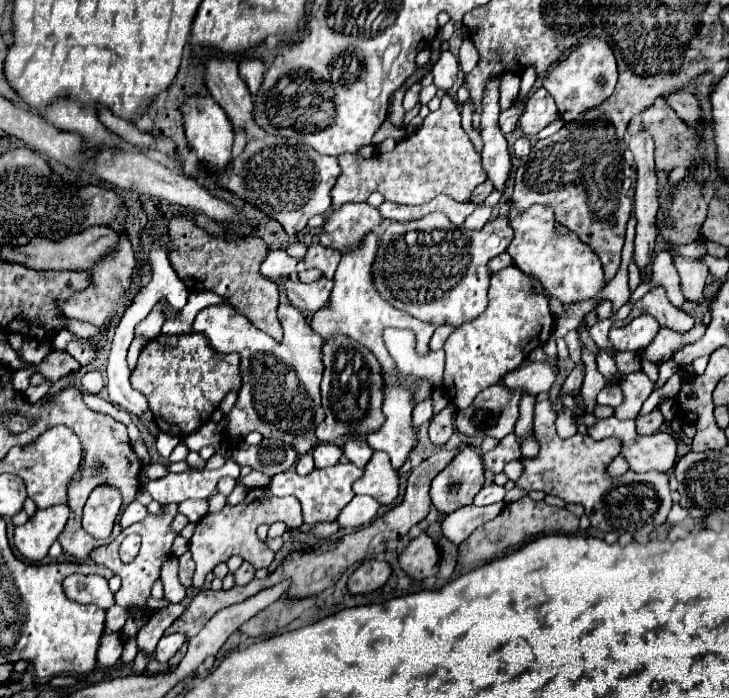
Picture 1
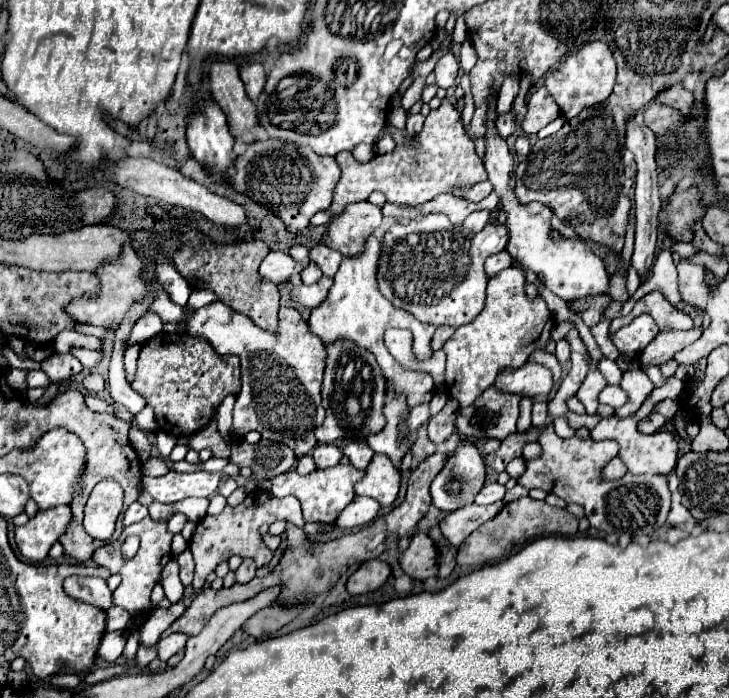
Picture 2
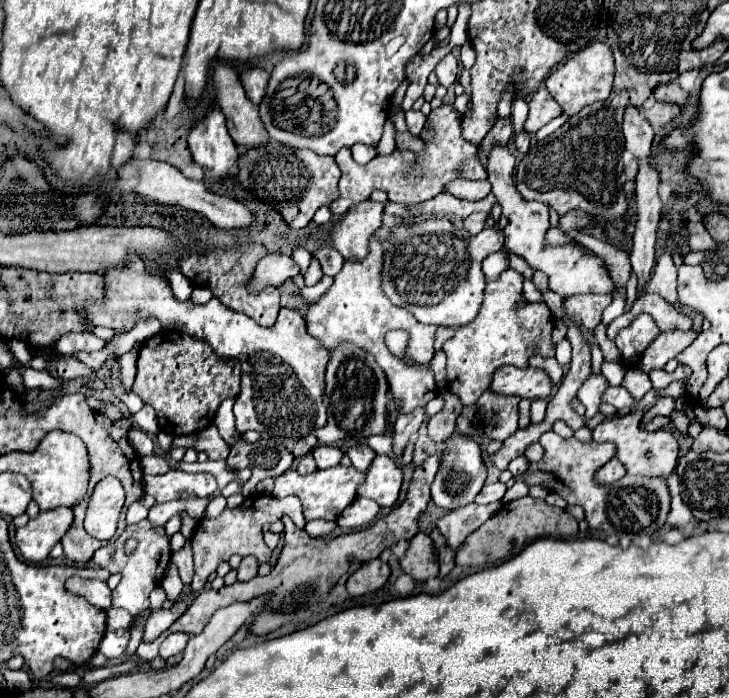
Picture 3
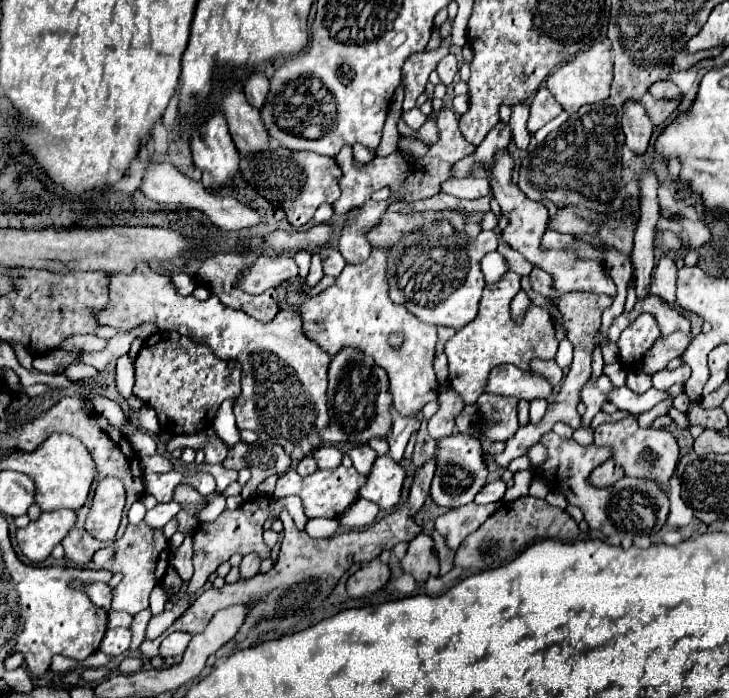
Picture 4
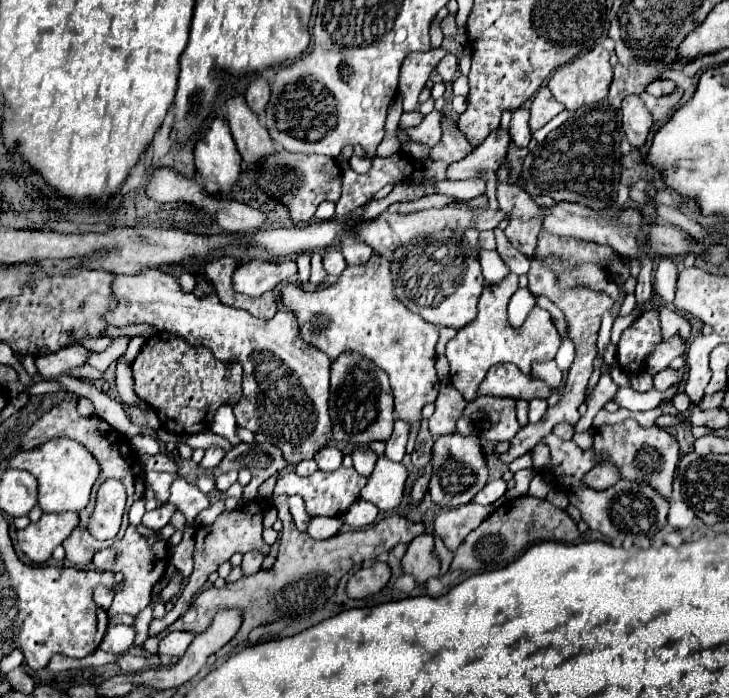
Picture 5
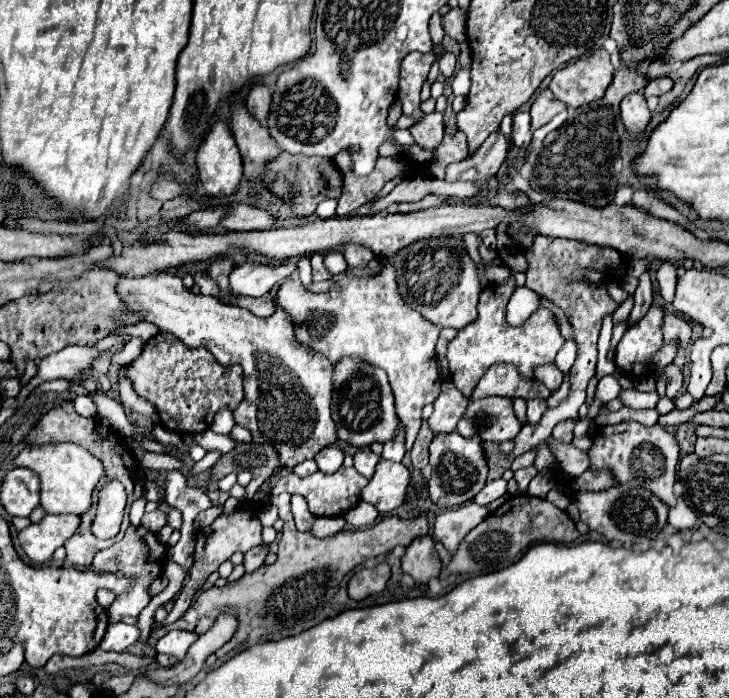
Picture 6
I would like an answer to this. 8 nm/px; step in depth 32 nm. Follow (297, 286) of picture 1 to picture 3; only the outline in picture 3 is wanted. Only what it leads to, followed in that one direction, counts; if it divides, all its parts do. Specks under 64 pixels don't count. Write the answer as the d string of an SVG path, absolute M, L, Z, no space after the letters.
M324 276L316 286L304 286L302 290L300 290L300 296L304 298L304 302L314 302L314 300L318 300L330 286L332 286L332 282L334 282L334 278L330 278L330 276Z

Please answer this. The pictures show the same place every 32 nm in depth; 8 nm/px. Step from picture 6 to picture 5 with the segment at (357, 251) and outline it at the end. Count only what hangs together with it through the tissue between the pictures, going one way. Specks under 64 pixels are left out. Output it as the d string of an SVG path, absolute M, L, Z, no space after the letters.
M346 236L340 244L342 244L340 250L342 250L344 258L346 258L346 264L350 264L350 266L366 264L370 260L370 256L372 256L372 248L368 244L362 244L354 236Z

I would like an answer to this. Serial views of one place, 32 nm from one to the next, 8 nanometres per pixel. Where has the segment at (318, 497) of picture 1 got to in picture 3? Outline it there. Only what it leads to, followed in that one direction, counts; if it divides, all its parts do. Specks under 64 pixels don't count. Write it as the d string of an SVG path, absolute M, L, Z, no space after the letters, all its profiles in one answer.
M334 466L328 470L316 470L308 476L300 476L296 470L288 470L282 476L276 478L276 486L272 490L272 496L276 498L284 498L284 496L298 496L304 508L304 516L306 520L316 520L316 518L324 518L324 520L336 520L340 516L340 512L344 512L344 508L348 504L352 504L352 500L358 496L356 488L364 482L364 474L358 472L354 466Z

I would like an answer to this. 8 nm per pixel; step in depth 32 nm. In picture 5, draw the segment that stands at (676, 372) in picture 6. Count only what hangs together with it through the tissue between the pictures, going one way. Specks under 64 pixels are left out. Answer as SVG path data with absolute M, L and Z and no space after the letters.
M677 383L671 386L668 390L660 392L656 388L648 390L648 392L636 392L632 388L620 388L616 392L616 402L622 406L622 408L628 408L628 410L652 410L656 408L662 400L671 401L676 395L676 388L680 385Z

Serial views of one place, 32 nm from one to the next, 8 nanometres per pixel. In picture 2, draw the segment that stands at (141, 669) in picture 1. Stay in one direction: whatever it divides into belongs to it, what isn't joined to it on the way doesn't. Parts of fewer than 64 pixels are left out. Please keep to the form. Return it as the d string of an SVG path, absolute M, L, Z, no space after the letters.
M158 644L152 647L145 647L140 645L136 653L136 666L140 669L143 669L157 657L157 654Z

